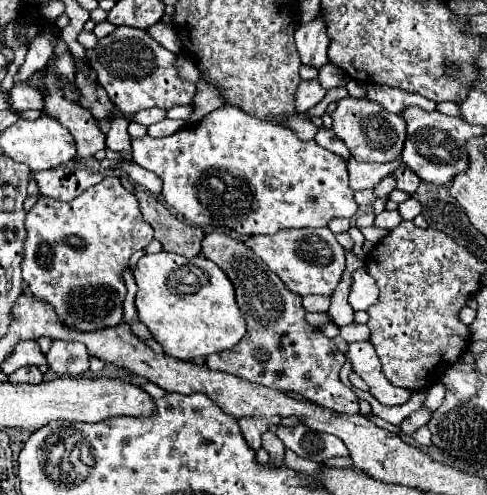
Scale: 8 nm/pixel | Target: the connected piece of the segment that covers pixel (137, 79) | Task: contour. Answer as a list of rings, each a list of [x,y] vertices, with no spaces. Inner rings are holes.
[[[117,27],[113,33],[99,39],[91,51],[87,51],[87,61],[97,75],[97,83],[107,91],[113,105],[127,115],[151,107],[171,109],[175,105],[191,103],[195,85],[177,75],[175,59],[177,55],[151,39],[145,29],[133,27]]]

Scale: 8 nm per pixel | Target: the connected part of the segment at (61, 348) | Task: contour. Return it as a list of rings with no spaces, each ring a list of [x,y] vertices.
[[[57,339],[47,353],[47,365],[61,377],[79,377],[89,371],[89,351],[83,343]]]

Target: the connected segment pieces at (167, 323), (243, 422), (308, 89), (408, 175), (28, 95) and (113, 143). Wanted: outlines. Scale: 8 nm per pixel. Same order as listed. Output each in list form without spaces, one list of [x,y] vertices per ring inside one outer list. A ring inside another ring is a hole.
[[[153,253],[139,259],[135,267],[135,281],[137,281],[137,297],[135,307],[139,321],[149,329],[153,339],[163,347],[163,351],[177,359],[195,359],[195,357],[207,357],[213,353],[221,353],[241,341],[241,337],[247,333],[245,319],[235,303],[235,293],[231,281],[225,277],[225,273],[203,255],[197,257],[181,257],[177,253]]]
[[[241,417],[239,419],[239,427],[241,427],[241,433],[245,437],[245,441],[249,443],[251,449],[261,449],[262,435],[268,431],[270,424],[279,424],[282,421],[282,417]]]
[[[311,79],[311,81],[301,81],[297,95],[295,95],[295,103],[297,103],[297,113],[305,113],[307,109],[311,109],[313,105],[317,105],[321,99],[325,97],[325,89],[319,83],[319,79]]]
[[[399,167],[395,173],[391,173],[393,177],[395,177],[395,187],[399,189],[399,191],[405,191],[405,193],[415,193],[415,189],[419,187],[419,183],[421,183],[421,179],[413,173],[413,171],[409,171],[409,167]]]
[[[15,83],[9,89],[9,109],[15,113],[21,113],[25,109],[43,109],[43,93],[37,91],[37,87],[33,83],[29,85],[21,85]]]
[[[115,113],[111,119],[111,129],[107,133],[107,149],[121,153],[121,161],[133,163],[131,157],[131,137],[127,133],[127,117],[123,113]]]

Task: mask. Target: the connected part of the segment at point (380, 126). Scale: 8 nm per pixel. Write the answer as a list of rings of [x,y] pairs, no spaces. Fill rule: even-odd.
[[[345,97],[337,103],[337,109],[331,113],[335,135],[349,147],[353,159],[357,161],[373,161],[373,163],[389,163],[401,157],[405,143],[405,121],[399,115],[385,111],[379,103],[369,99],[353,99]]]

